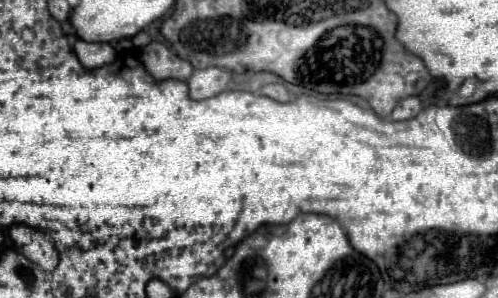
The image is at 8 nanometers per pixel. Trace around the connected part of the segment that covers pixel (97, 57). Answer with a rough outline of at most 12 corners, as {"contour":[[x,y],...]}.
{"contour":[[75,41],[73,51],[89,71],[115,61],[109,43]]}

